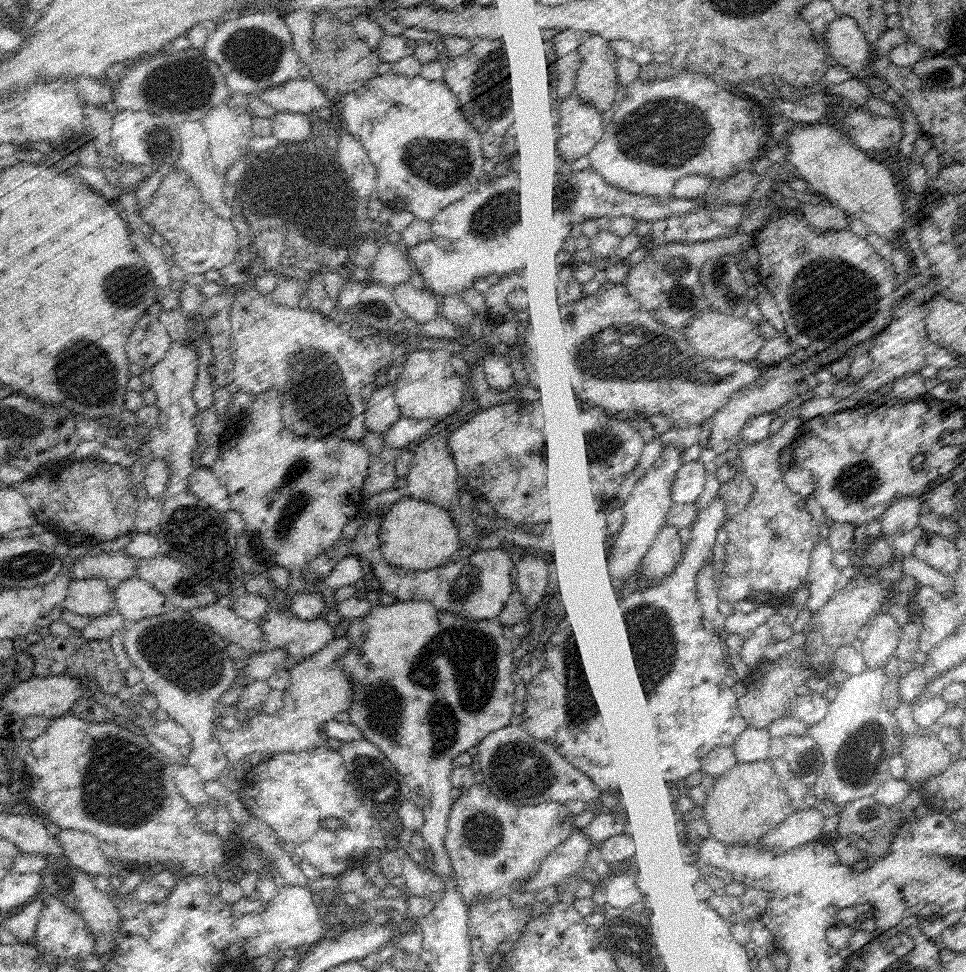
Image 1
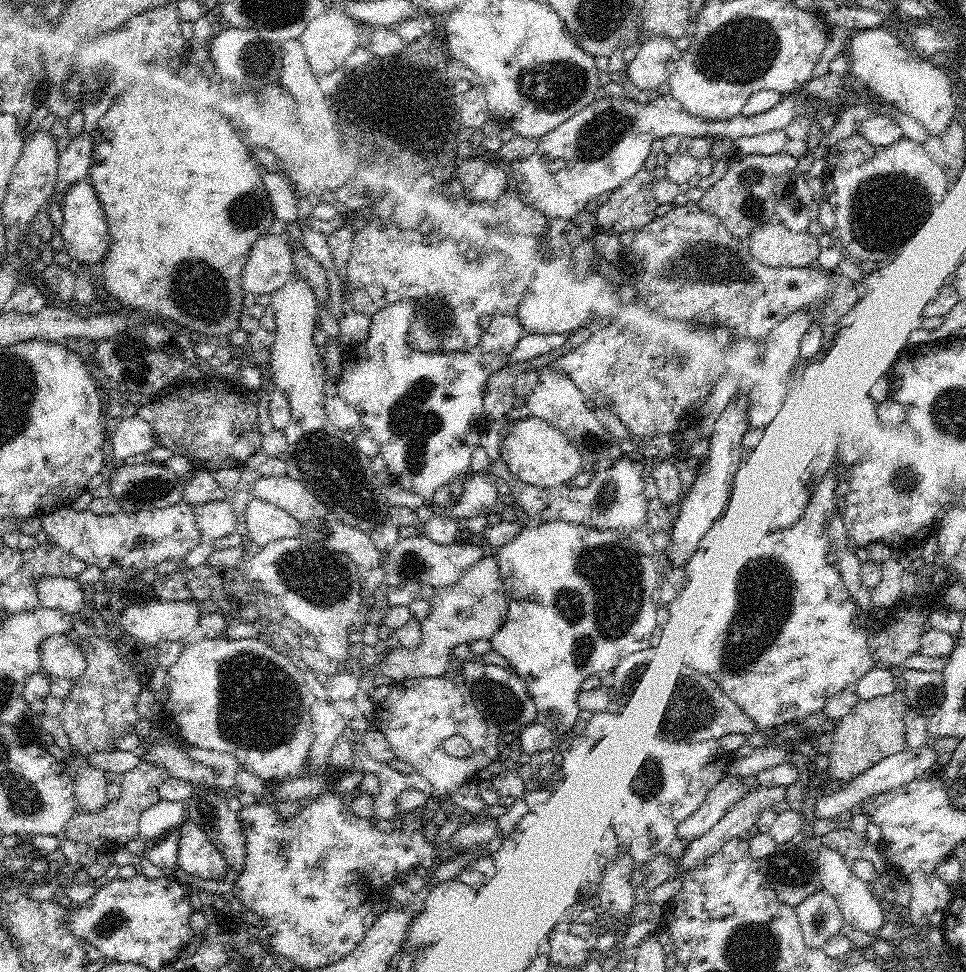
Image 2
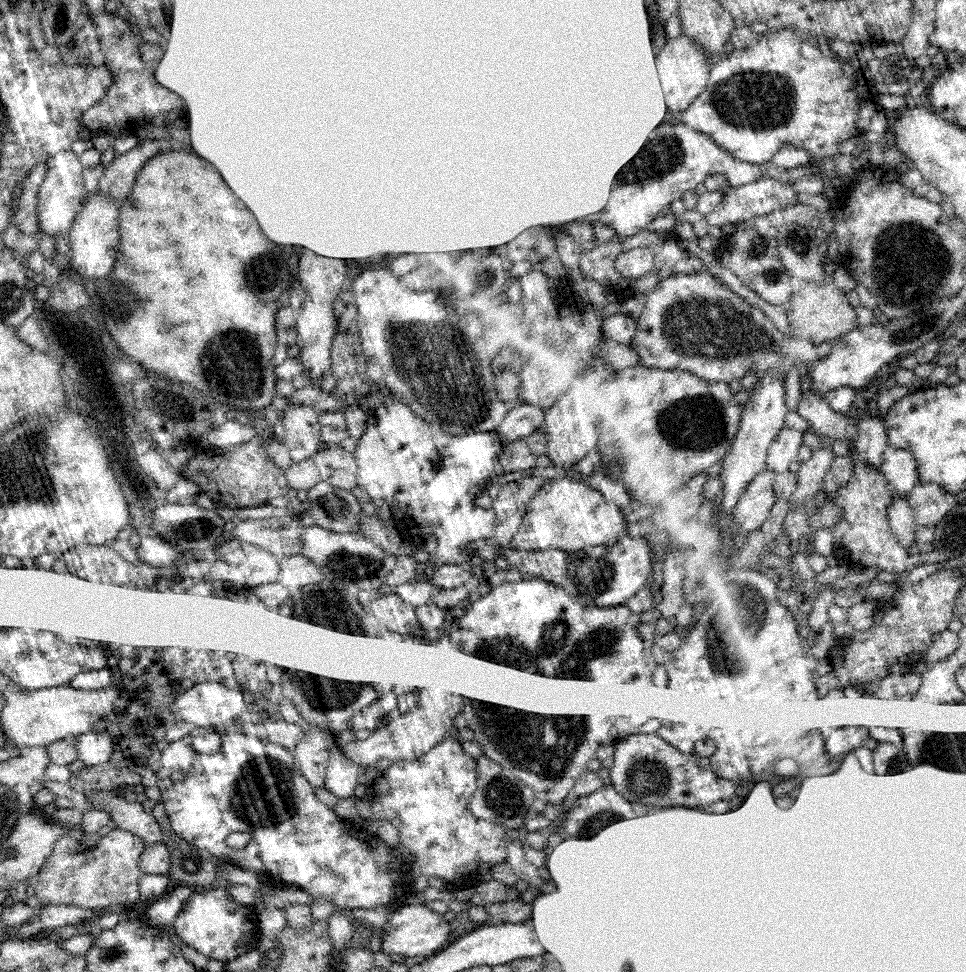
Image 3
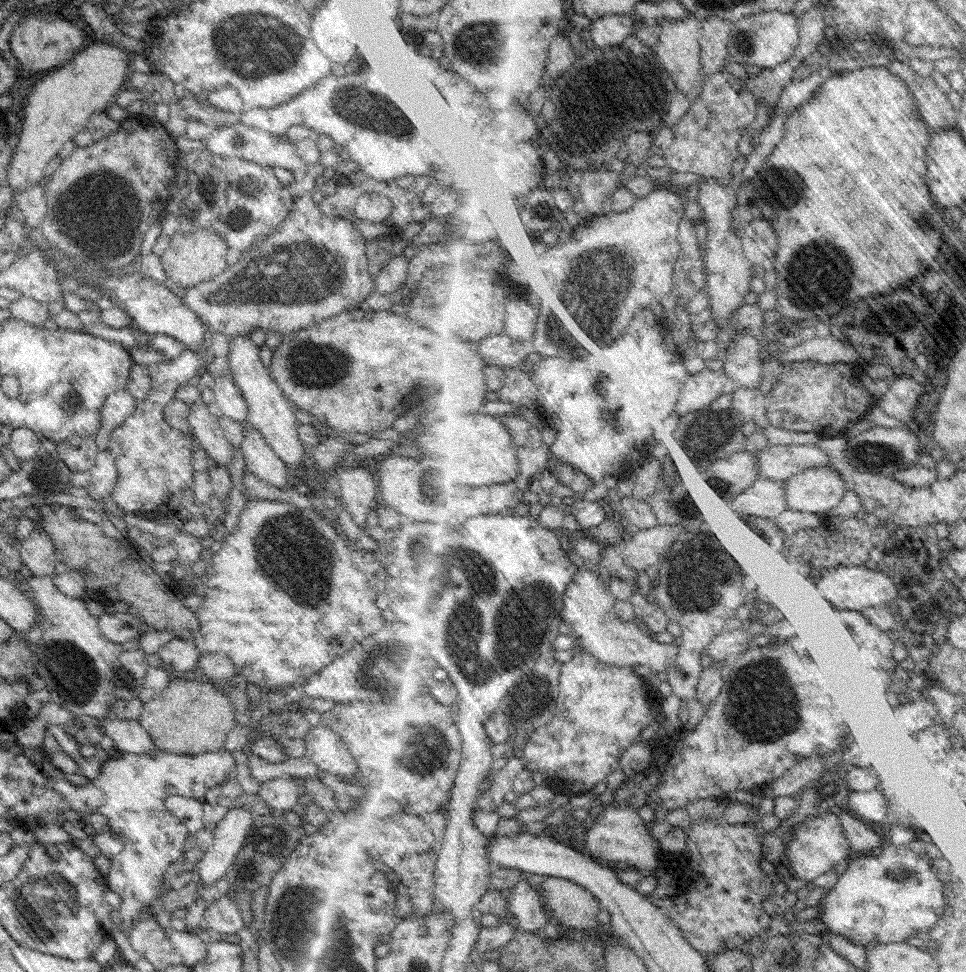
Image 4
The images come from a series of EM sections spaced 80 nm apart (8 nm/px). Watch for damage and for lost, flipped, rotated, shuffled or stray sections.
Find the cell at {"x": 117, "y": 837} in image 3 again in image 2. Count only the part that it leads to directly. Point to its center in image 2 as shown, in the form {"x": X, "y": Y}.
{"x": 109, "y": 829}

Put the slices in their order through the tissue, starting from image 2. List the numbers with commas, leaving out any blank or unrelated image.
2, 1, 4, 3

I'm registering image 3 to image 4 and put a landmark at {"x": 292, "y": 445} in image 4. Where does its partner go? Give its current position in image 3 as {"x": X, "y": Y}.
{"x": 720, "y": 504}

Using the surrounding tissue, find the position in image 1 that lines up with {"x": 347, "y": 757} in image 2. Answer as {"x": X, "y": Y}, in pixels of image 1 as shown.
{"x": 217, "y": 834}

